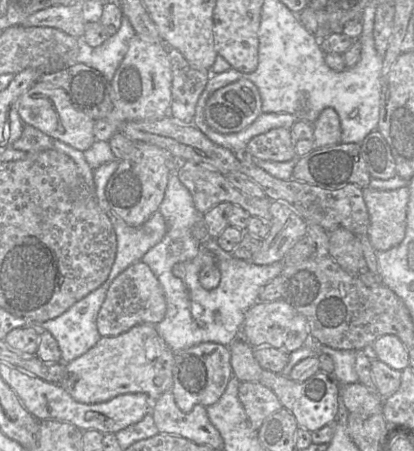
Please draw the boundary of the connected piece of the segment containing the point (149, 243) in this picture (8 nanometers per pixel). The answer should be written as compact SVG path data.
M106 211L113 225L117 250L110 269L110 280L114 280L130 265L141 261L142 257L166 235L167 226L160 213L153 214L141 226L130 226L119 216Z

